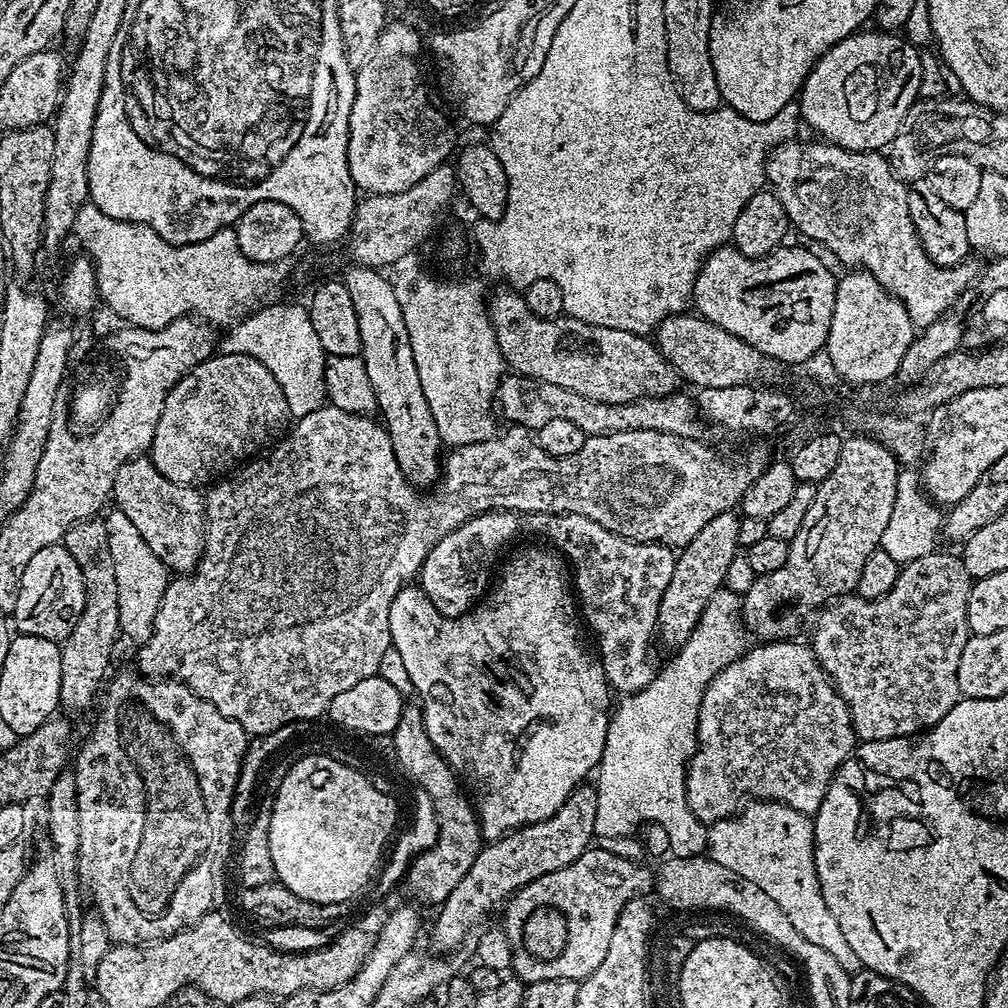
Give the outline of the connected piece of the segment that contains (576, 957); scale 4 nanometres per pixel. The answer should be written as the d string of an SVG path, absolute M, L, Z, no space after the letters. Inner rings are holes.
M592 846L574 862L550 874L542 874L515 893L514 898L509 899L503 909L505 912L502 924L503 934L509 942L511 971L514 976L525 985L530 985L546 978L570 978L582 982L590 974L594 974L594 970L602 966L606 950L610 950L610 938L614 934L618 914L622 914L631 900L647 897L647 892L653 891L653 869L643 866L643 863L620 858L608 850Z

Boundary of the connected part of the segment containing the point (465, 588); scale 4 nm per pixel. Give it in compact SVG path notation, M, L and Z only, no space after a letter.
M507 510L482 512L465 520L462 526L446 534L434 545L420 567L418 587L426 594L426 598L430 598L430 602L434 602L442 615L464 615L489 591L490 581L493 579L492 567L495 566L504 544L515 538L520 520L517 513Z

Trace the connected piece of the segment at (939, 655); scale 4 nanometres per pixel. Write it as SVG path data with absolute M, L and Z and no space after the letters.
M935 550L924 557L914 558L913 561L904 564L899 569L897 581L881 597L874 597L873 600L864 600L860 595L849 594L839 597L831 606L819 609L818 615L815 617L815 620L817 619L816 629L812 632L810 647L816 656L816 661L820 663L820 669L828 676L836 687L836 692L846 702L857 741L889 740L899 736L917 735L932 728L962 699L958 690L958 658L962 658L962 646L966 646L970 635L967 626L966 604L973 581L972 575L967 572L966 566L959 555L954 554L954 556L951 556L948 552Z

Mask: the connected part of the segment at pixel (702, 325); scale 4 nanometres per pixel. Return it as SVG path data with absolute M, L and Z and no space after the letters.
M683 312L663 319L654 333L654 343L662 355L679 370L685 383L694 384L697 389L721 389L723 387L759 383L768 375L773 361L742 341L737 335L730 334L720 326L715 326L707 317Z

